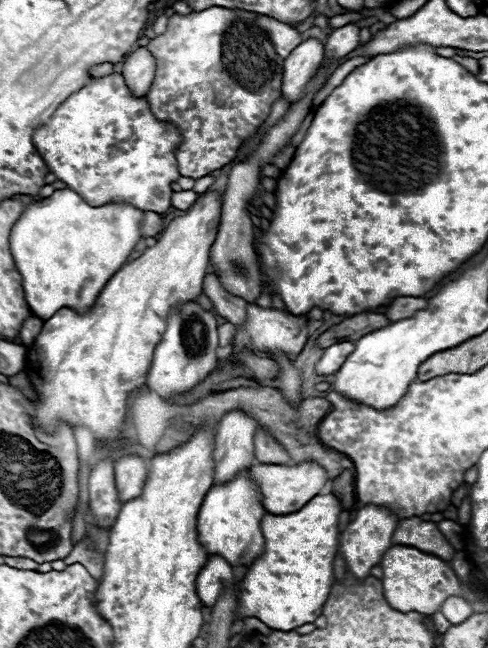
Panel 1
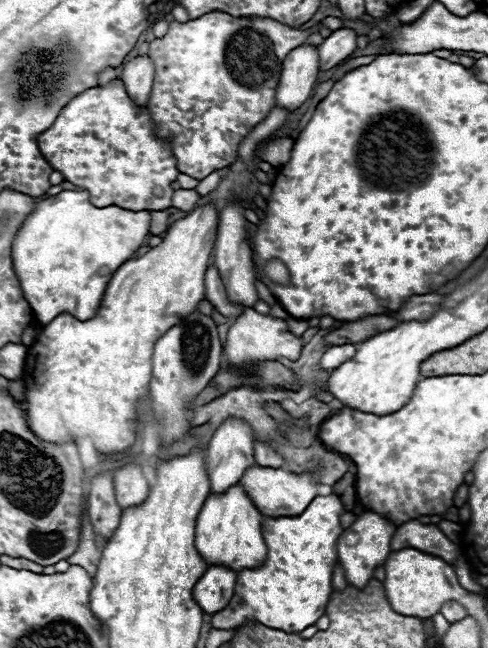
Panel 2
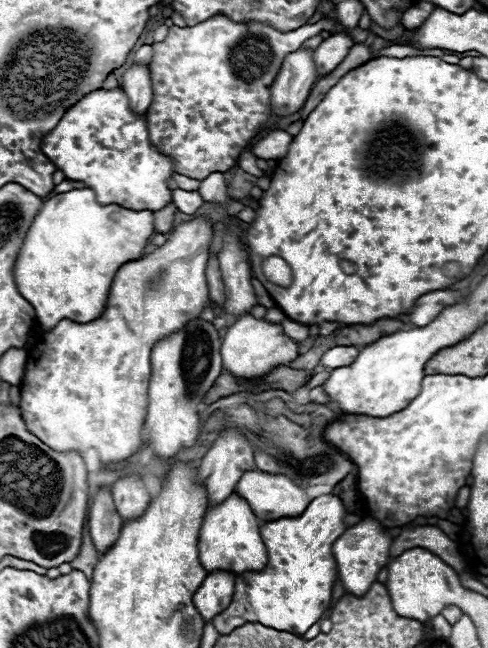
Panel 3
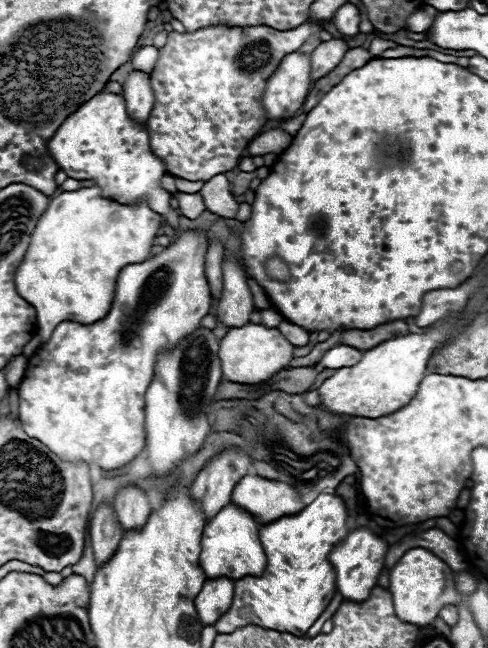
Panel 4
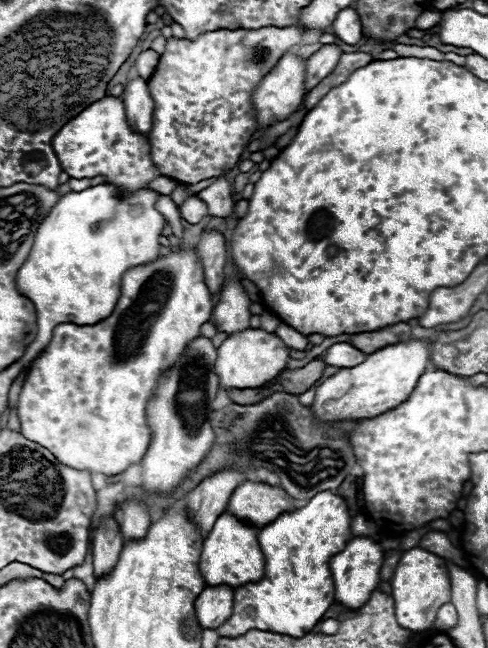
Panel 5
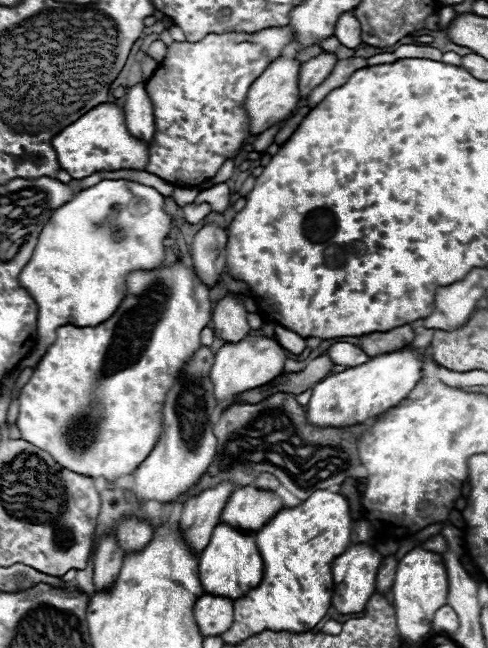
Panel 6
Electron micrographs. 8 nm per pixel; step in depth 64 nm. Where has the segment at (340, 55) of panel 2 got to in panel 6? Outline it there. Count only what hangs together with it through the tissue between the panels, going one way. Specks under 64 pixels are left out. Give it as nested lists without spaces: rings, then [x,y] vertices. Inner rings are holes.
[[[326,52],[304,62],[300,66],[300,98],[306,98],[318,84],[322,84],[332,72],[334,64],[336,64],[336,56]]]

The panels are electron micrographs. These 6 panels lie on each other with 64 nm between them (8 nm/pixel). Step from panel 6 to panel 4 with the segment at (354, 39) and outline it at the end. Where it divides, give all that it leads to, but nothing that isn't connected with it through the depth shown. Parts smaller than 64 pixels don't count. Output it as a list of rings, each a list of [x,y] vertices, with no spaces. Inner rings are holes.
[[[344,4],[336,10],[334,16],[334,26],[336,30],[348,40],[354,38],[360,32],[360,10],[354,4]]]

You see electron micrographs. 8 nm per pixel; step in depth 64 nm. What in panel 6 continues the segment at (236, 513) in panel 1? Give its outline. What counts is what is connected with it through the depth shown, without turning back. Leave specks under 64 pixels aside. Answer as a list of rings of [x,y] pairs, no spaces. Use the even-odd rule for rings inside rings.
[[[218,524],[212,532],[208,546],[204,548],[200,562],[198,562],[200,582],[204,592],[212,592],[212,596],[228,596],[228,600],[238,600],[248,592],[248,588],[256,588],[264,576],[262,556],[256,548],[252,532],[240,532],[232,526]]]

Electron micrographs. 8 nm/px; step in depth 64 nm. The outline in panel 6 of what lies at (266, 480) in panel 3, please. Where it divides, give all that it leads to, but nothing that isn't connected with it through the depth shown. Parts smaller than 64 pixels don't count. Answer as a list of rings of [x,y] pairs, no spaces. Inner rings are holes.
[[[244,486],[232,492],[220,520],[228,520],[228,524],[236,524],[236,528],[256,532],[282,508],[284,504],[274,492]]]

